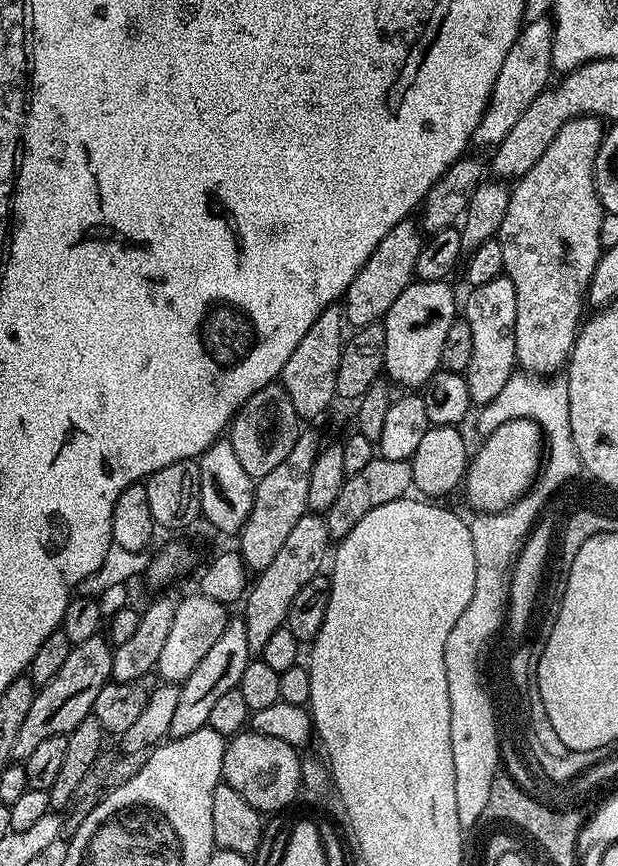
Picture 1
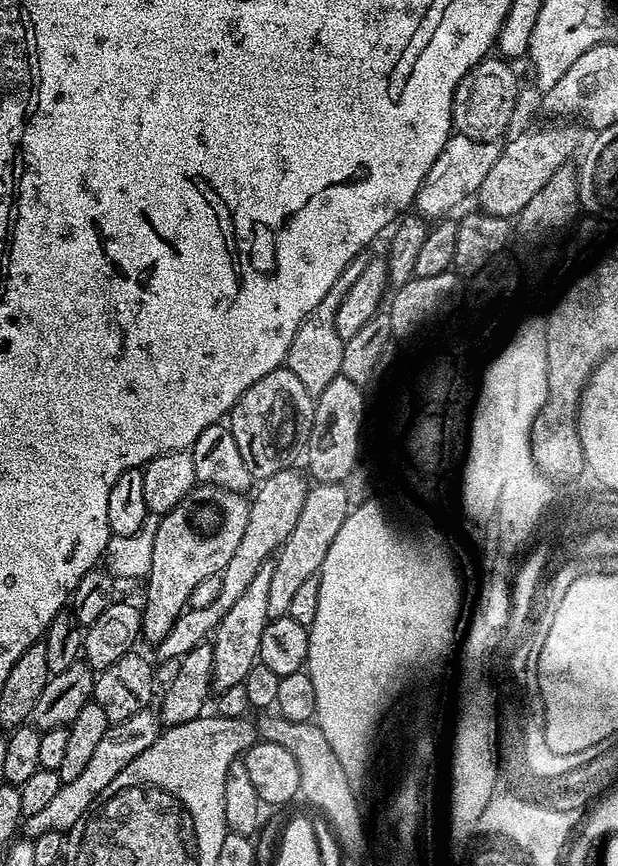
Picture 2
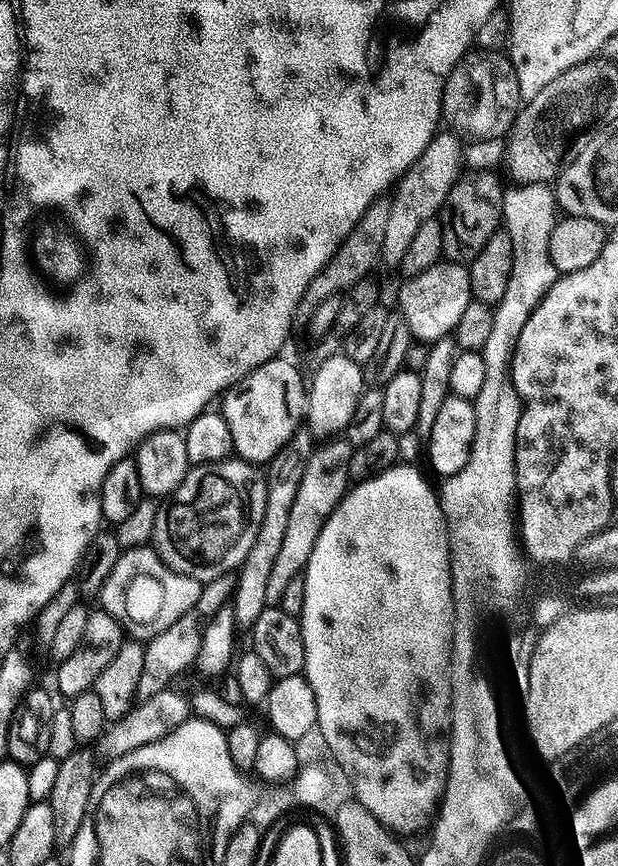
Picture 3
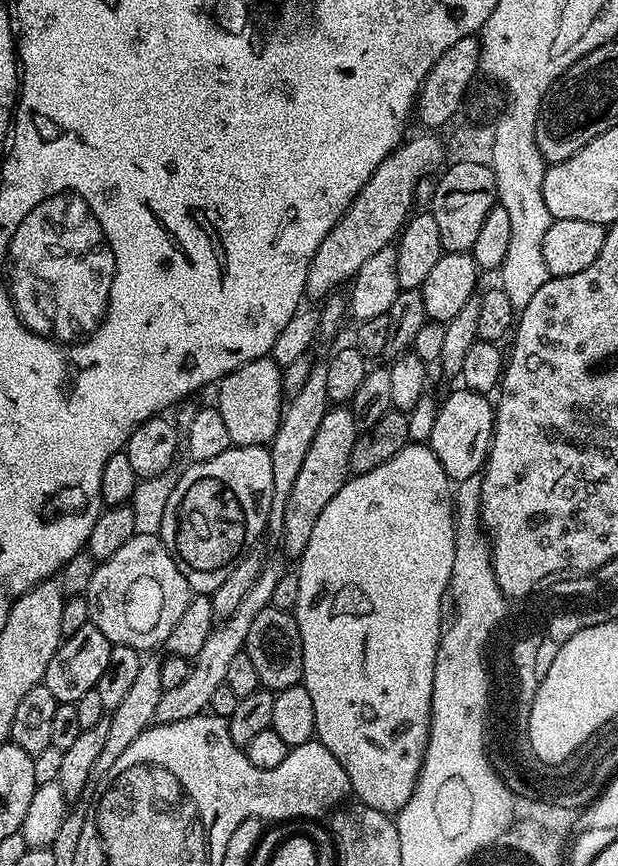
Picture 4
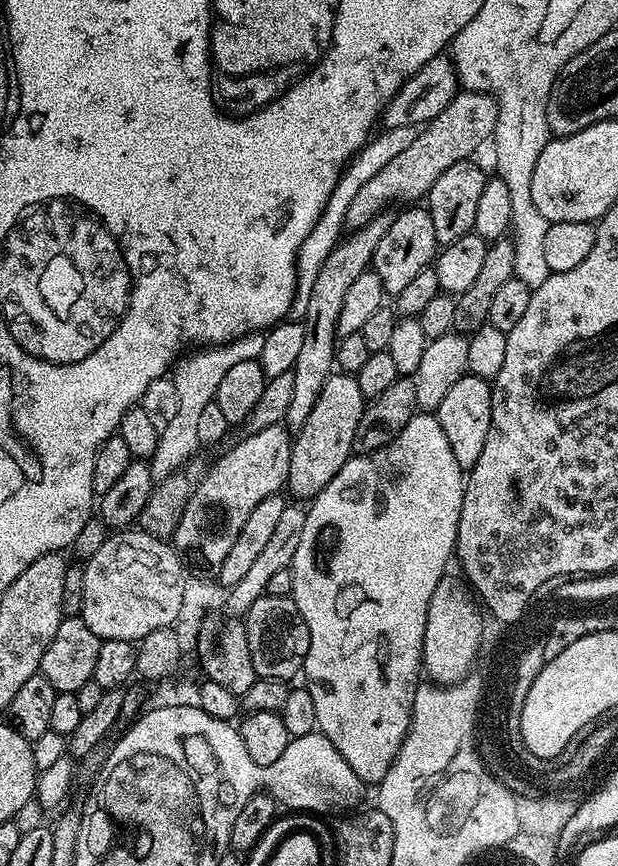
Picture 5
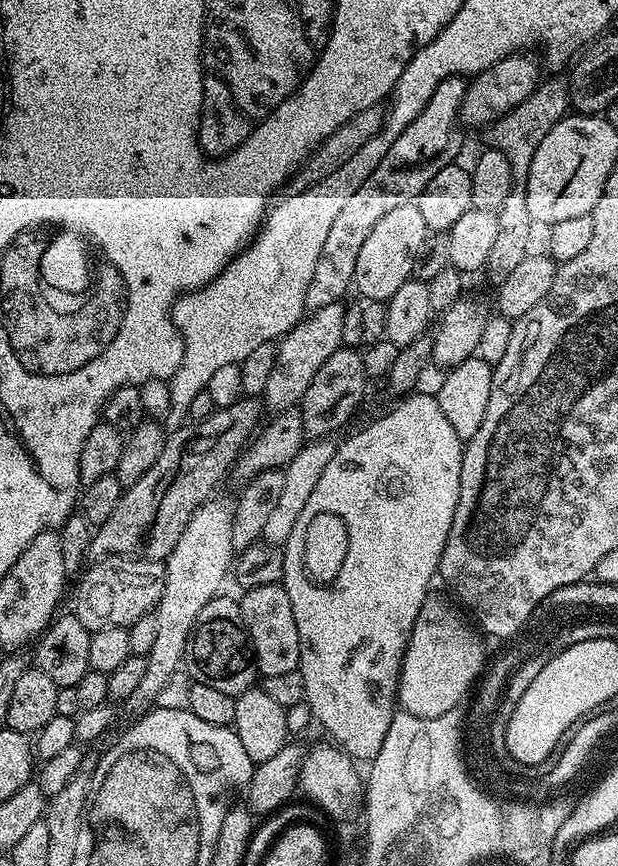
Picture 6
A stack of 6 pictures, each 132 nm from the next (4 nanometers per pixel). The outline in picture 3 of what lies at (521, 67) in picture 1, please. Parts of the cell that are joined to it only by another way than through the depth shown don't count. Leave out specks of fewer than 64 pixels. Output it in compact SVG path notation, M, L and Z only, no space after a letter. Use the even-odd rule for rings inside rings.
M437 131L436 137L428 143L426 150L416 159L415 164L411 164L408 167L408 171L397 181L392 192L394 198L391 197L388 205L386 235L383 239L383 250L381 252L381 259L384 262L388 261L392 263L392 266L399 264L403 255L406 254L407 246L410 246L410 241L414 238L419 227L422 226L423 222L435 219L443 209L450 190L462 175L460 163L463 162L464 156L460 153L460 146L462 146L461 141L451 131Z

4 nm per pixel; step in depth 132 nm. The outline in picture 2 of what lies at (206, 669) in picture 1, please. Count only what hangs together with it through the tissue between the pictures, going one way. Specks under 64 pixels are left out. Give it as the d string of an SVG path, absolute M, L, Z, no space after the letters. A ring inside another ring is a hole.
M271 563L261 565L250 586L240 597L234 601L234 606L226 610L222 622L218 622L216 631L210 637L212 645L212 687L213 693L219 694L230 686L243 684L246 674L258 663L260 651L258 642L262 640L262 630L269 622L266 614L266 594L270 592L270 574L272 573Z

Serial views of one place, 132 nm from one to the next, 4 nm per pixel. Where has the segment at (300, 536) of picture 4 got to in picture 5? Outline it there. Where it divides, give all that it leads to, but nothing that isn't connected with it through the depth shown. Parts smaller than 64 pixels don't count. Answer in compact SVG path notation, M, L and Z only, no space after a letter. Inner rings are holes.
M336 370L326 378L322 392L318 394L318 402L314 402L314 410L310 410L304 425L295 429L287 491L292 491L303 502L311 501L326 486L326 482L342 470L349 456L353 455L354 430L358 430L365 407L366 399L355 375Z

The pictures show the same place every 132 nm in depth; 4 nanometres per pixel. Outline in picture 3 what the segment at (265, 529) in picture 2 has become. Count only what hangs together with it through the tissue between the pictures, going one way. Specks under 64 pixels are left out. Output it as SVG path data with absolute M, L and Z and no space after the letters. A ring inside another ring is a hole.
M229 574L226 576L215 576L213 580L207 581L200 589L200 597L194 607L178 622L170 622L162 634L152 637L144 644L145 660L142 662L142 678L138 678L137 697L140 700L150 698L154 694L165 691L168 684L175 676L180 676L189 667L190 669L196 663L198 646L202 646L202 634L207 620L214 614L218 614L220 608L225 607L232 599L232 593L236 590L236 576Z

